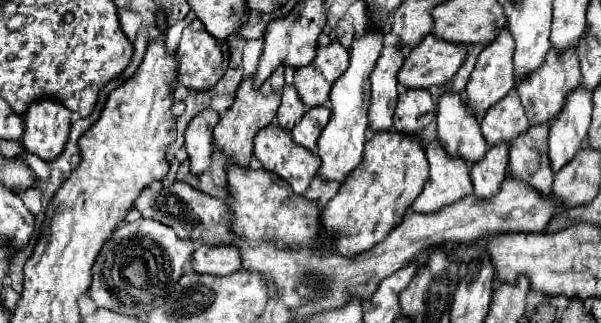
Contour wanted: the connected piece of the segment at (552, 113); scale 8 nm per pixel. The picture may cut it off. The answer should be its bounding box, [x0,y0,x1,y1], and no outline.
[517,49,581,125]

